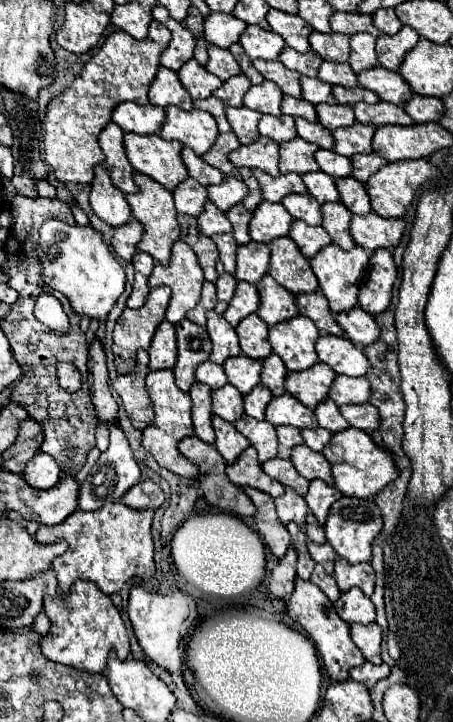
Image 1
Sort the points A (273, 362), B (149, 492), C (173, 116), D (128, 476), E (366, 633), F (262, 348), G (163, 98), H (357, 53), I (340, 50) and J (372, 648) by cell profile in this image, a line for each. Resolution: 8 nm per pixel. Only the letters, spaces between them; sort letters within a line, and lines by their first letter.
A
B
C
D
E J
F
G
H
I

